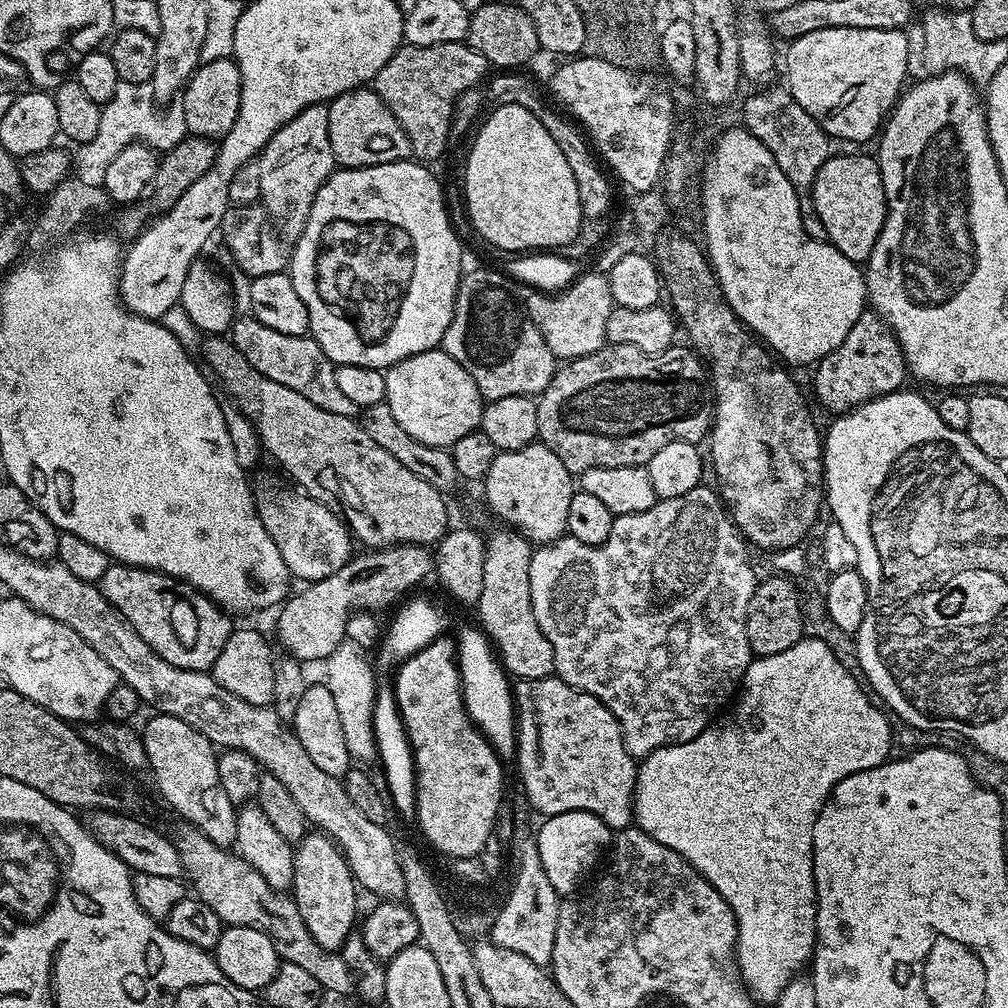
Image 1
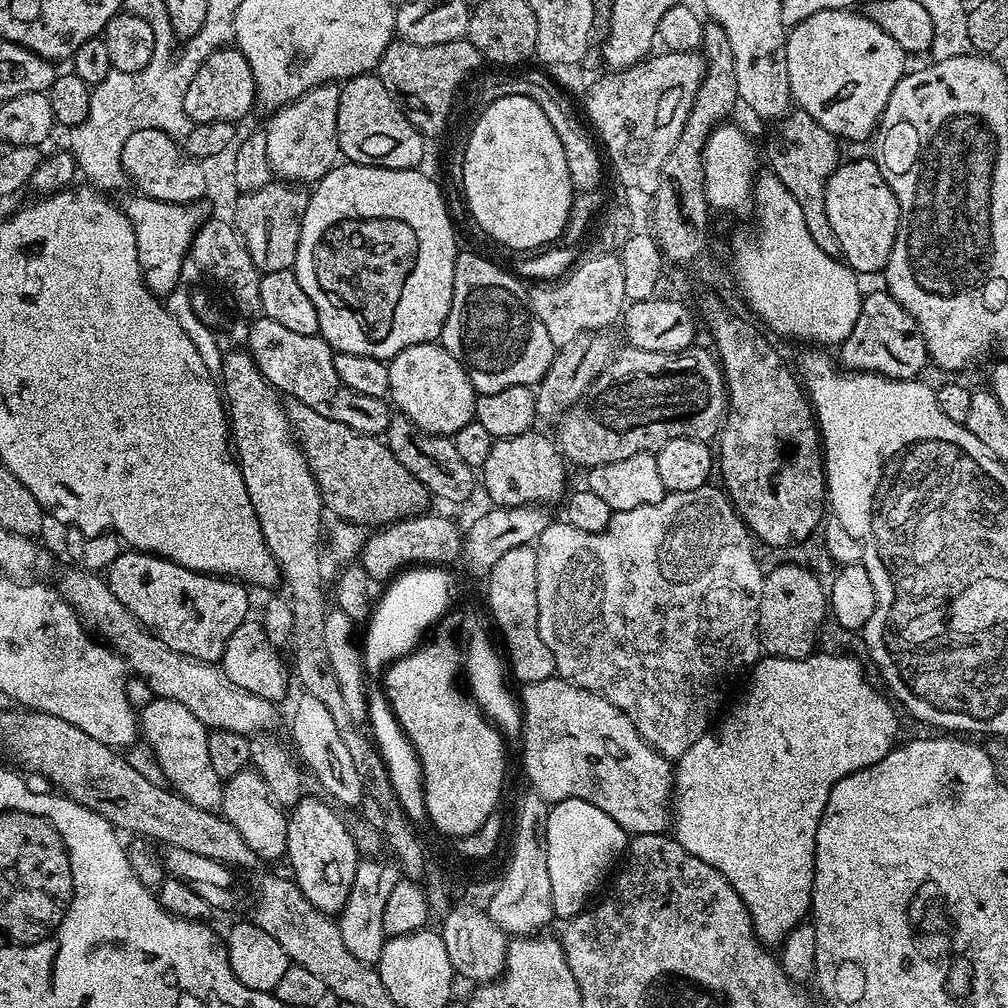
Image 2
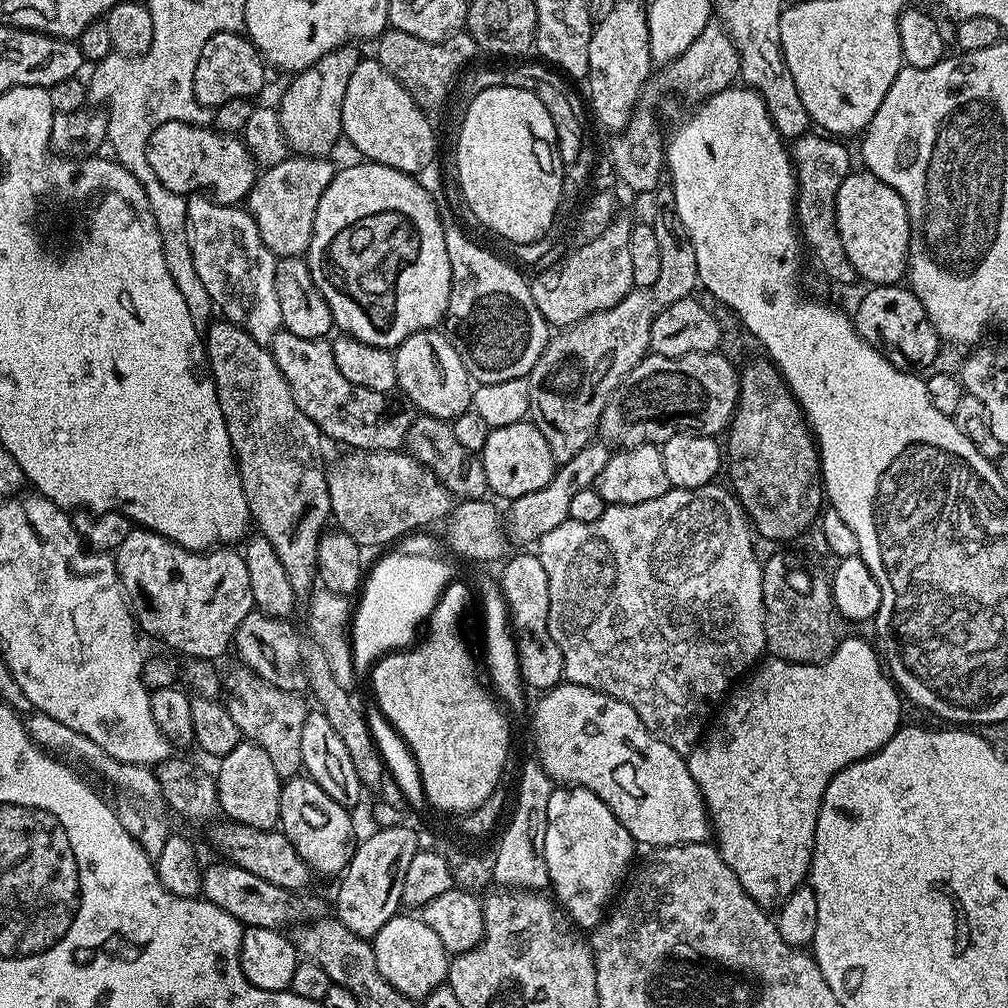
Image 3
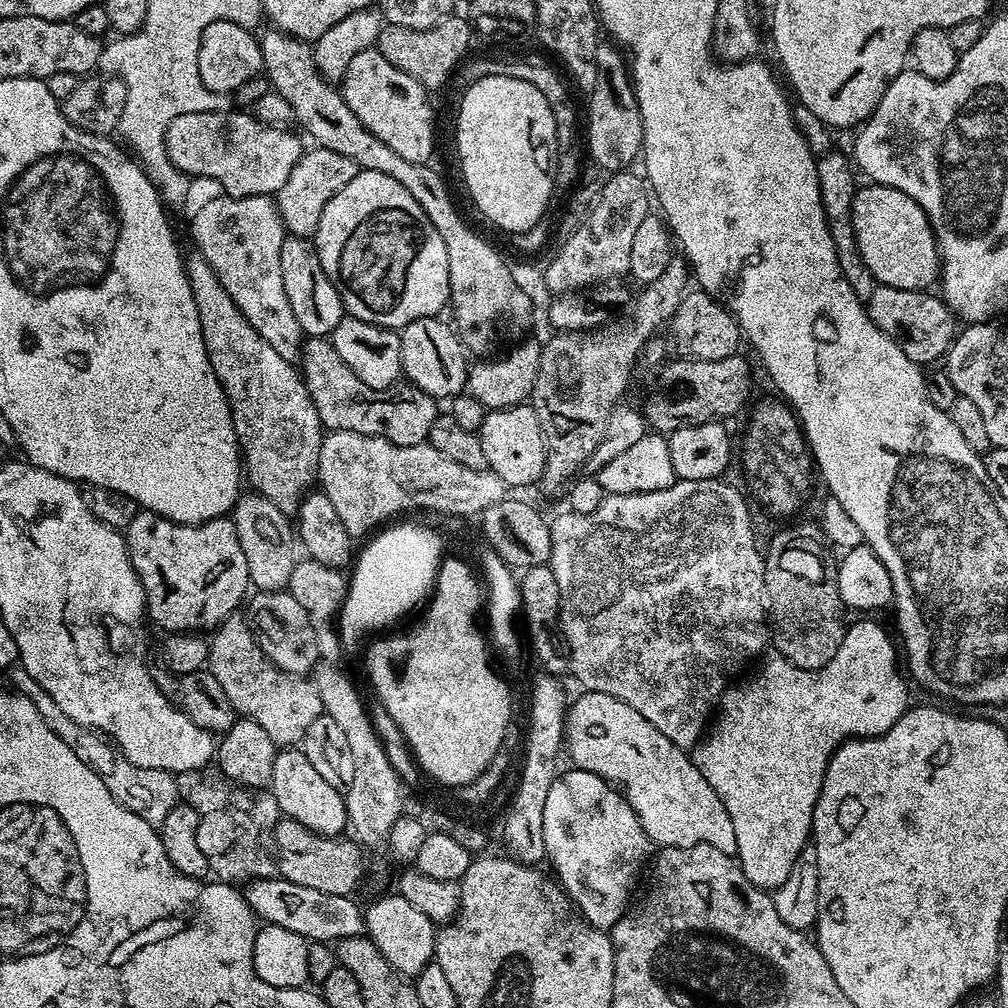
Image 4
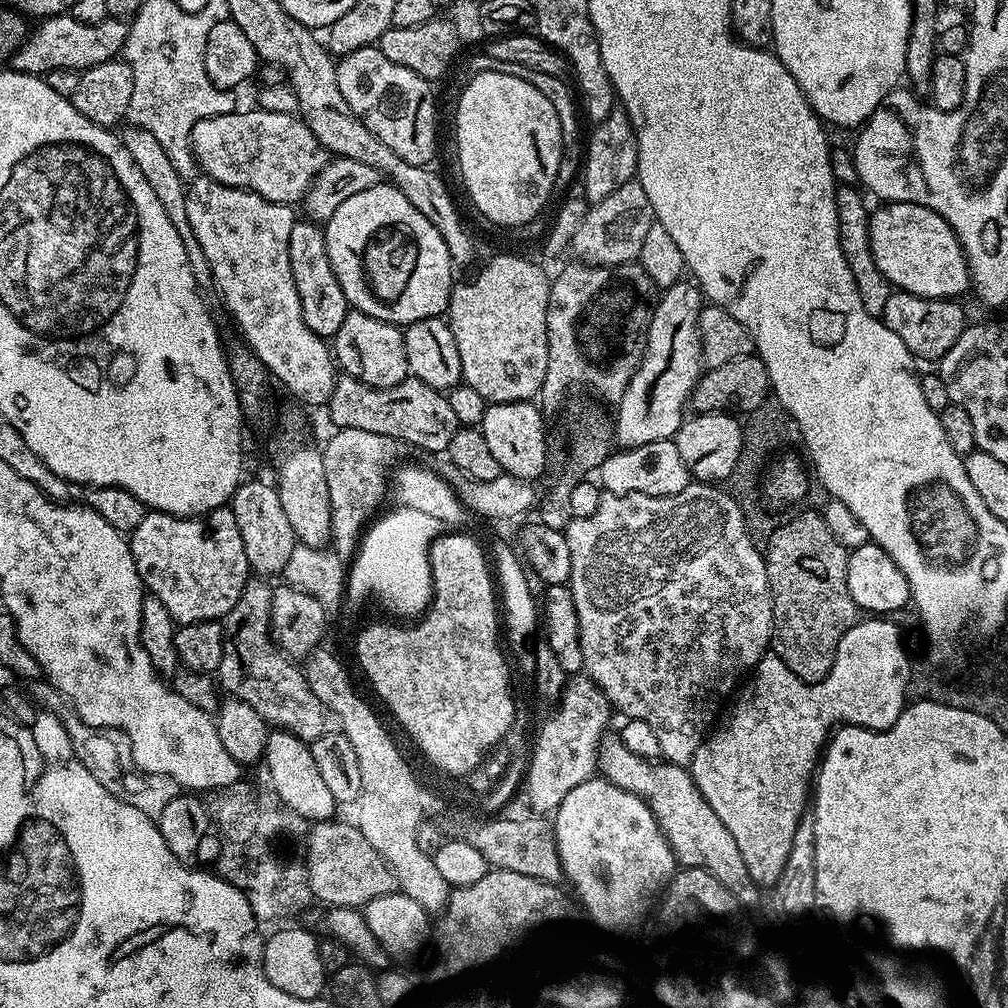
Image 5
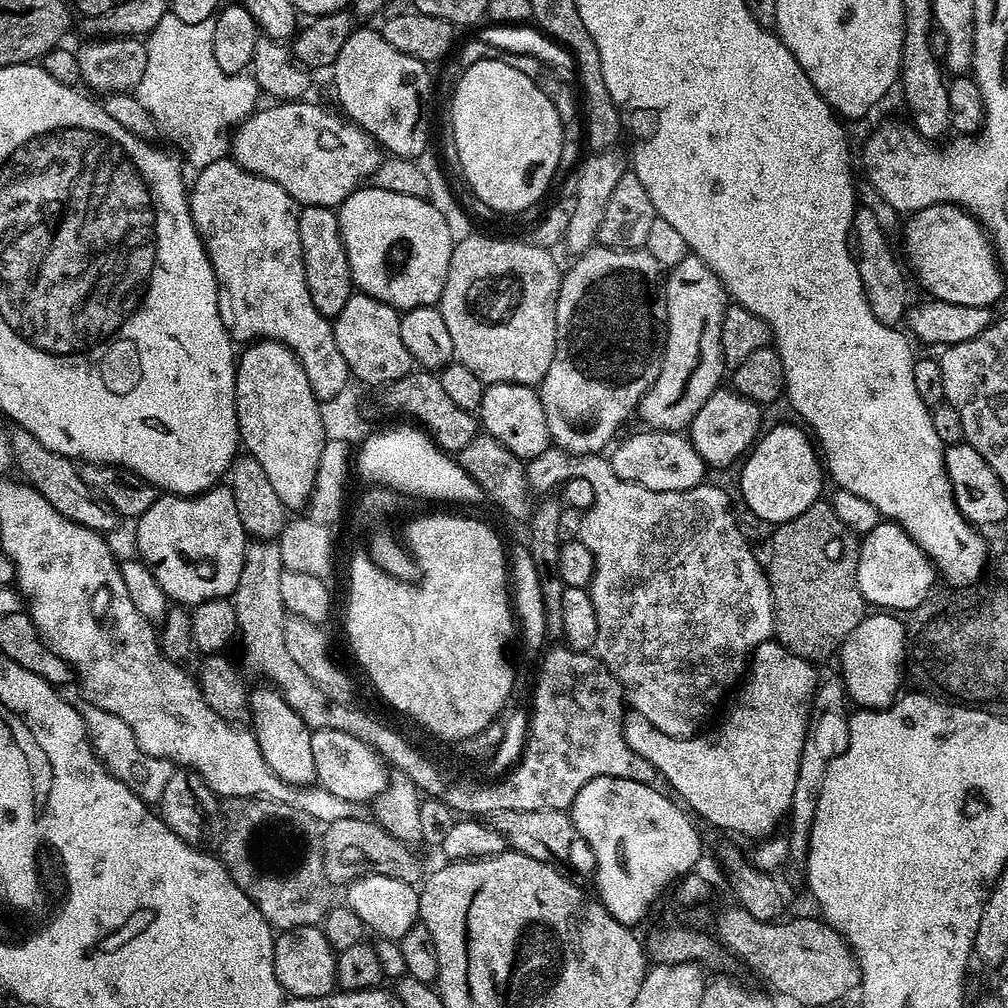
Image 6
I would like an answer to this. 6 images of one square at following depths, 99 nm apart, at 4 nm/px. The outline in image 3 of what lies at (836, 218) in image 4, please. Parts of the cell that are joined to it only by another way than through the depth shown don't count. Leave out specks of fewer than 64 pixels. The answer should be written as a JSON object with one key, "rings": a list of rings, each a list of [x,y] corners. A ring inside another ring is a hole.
{"rings":[[[809,130],[804,135],[793,139],[790,144],[790,155],[792,166],[796,170],[796,221],[798,231],[803,243],[812,251],[812,256],[816,259],[816,264],[833,280],[836,284],[857,283],[858,277],[854,270],[854,265],[850,263],[850,257],[846,254],[846,249],[842,247],[842,238],[838,234],[836,225],[836,199],[838,198],[838,186],[848,177],[850,165],[848,165],[848,152],[843,148],[839,139],[828,134],[817,134]]]}

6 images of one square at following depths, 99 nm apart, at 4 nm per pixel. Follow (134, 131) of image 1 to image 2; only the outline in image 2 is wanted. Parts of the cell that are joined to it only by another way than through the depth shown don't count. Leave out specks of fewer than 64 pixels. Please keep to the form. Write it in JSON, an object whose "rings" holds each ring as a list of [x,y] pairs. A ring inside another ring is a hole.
{"rings":[[[188,43],[180,48],[180,53],[173,60],[168,57],[168,54],[170,54],[170,44],[156,44],[154,58],[150,62],[150,66],[146,66],[146,70],[138,70],[134,74],[113,70],[110,74],[106,74],[106,78],[102,78],[102,82],[98,82],[92,88],[90,114],[86,116],[84,124],[120,124],[120,128],[116,128],[116,136],[120,136],[121,146],[126,146],[126,138],[130,138],[130,134],[134,134],[134,130],[153,128],[162,130],[173,138],[188,136],[193,122],[186,114],[184,105],[186,86],[190,86],[190,78],[194,78],[194,74],[198,74],[198,66],[202,66],[202,62],[206,62],[208,56],[192,56],[192,48]]]}

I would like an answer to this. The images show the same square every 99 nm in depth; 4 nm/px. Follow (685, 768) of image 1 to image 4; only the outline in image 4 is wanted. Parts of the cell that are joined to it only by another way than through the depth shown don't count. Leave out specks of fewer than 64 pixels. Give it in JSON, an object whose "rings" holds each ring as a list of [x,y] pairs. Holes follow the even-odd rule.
{"rings":[[[872,618],[860,619],[864,620],[858,621],[857,624],[849,623],[847,625],[842,638],[842,646],[838,646],[838,654],[834,654],[834,658],[830,658],[830,662],[825,668],[819,668],[816,672],[802,670],[790,663],[786,657],[772,654],[772,657],[761,666],[760,673],[757,676],[750,677],[741,688],[736,688],[737,686],[729,687],[718,701],[718,711],[715,713],[714,723],[711,725],[710,731],[694,749],[694,759],[702,778],[706,778],[706,782],[710,782],[710,786],[714,786],[718,798],[722,798],[722,806],[726,806],[726,814],[730,814],[730,822],[734,822],[735,859],[746,874],[748,881],[755,888],[774,890],[778,886],[782,886],[782,882],[786,882],[794,862],[798,862],[798,854],[810,843],[814,806],[818,802],[818,794],[822,790],[822,782],[828,764],[832,761],[833,754],[838,751],[841,744],[845,740],[881,736],[883,732],[889,732],[902,719],[909,707],[910,701],[908,701],[908,692],[904,689],[904,680],[900,677],[899,670],[896,669],[897,645],[894,640],[894,645],[892,645],[892,640],[888,637],[888,632],[882,625],[875,624]]]}

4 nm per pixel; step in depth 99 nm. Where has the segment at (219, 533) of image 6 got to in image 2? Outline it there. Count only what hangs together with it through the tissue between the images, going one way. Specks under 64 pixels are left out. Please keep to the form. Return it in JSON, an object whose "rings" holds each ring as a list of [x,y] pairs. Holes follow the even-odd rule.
{"rings":[[[121,551],[119,558],[106,569],[106,579],[114,598],[118,598],[134,618],[138,618],[170,650],[188,656],[194,662],[223,661],[230,634],[234,634],[234,630],[238,630],[238,626],[242,626],[250,616],[249,589],[241,581],[195,572],[186,566],[178,566],[173,560],[155,556],[153,552]]]}

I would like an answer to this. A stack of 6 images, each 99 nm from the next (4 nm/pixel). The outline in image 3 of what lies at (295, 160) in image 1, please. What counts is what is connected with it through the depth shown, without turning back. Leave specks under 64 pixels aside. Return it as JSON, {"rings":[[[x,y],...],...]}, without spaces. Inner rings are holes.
{"rings":[[[352,42],[342,44],[330,54],[318,58],[318,62],[314,62],[306,70],[295,73],[289,79],[292,81],[289,82],[288,89],[280,96],[278,111],[280,113],[280,131],[293,153],[301,156],[327,157],[328,151],[336,143],[341,143],[342,98],[346,98],[346,86],[350,82],[350,74],[354,74],[354,66],[358,66],[358,62],[362,58],[362,52],[356,48],[359,47]]]}

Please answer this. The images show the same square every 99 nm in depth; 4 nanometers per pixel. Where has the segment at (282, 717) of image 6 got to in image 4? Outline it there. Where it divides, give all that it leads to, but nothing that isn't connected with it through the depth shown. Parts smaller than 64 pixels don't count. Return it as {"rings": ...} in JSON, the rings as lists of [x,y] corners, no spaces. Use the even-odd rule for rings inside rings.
{"rings":[[[288,746],[277,751],[272,763],[272,783],[270,785],[270,795],[276,800],[276,807],[289,820],[296,820],[302,826],[316,833],[317,836],[339,837],[340,831],[345,831],[348,823],[348,812],[344,809],[344,798],[341,789],[330,786],[314,766],[310,766],[310,758],[299,747]]]}

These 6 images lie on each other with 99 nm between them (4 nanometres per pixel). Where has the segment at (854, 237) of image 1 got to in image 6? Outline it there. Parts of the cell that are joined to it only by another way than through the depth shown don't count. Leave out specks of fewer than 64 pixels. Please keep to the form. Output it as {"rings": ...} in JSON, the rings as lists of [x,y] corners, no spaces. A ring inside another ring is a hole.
{"rings":[[[925,204],[922,210],[911,213],[903,221],[904,252],[925,288],[929,297],[958,306],[986,307],[991,309],[1004,296],[1005,269],[1000,262],[992,243],[991,235],[972,213],[956,204]]]}

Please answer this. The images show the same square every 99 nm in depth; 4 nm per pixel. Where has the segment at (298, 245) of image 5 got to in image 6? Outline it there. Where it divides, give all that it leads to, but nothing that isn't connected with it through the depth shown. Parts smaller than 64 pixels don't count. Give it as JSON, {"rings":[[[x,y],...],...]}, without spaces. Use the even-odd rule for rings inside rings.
{"rings":[[[303,205],[298,218],[298,238],[302,238],[302,262],[306,266],[306,286],[314,306],[323,316],[334,318],[354,294],[350,262],[340,237],[340,217],[326,206]]]}

